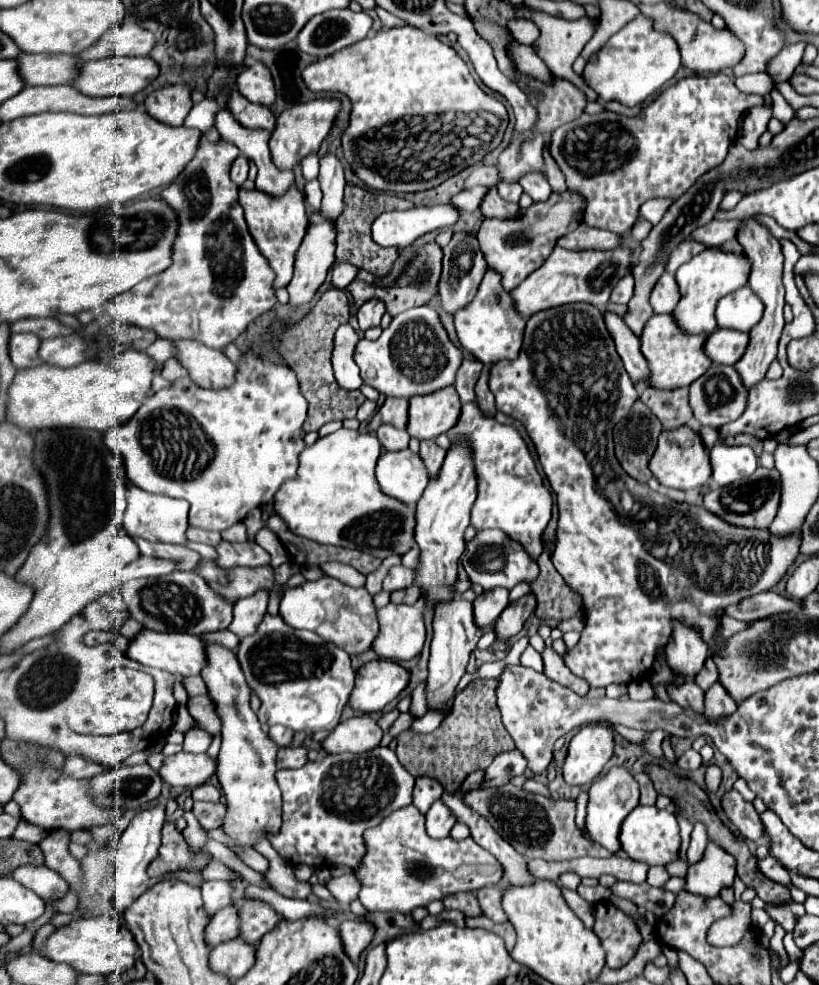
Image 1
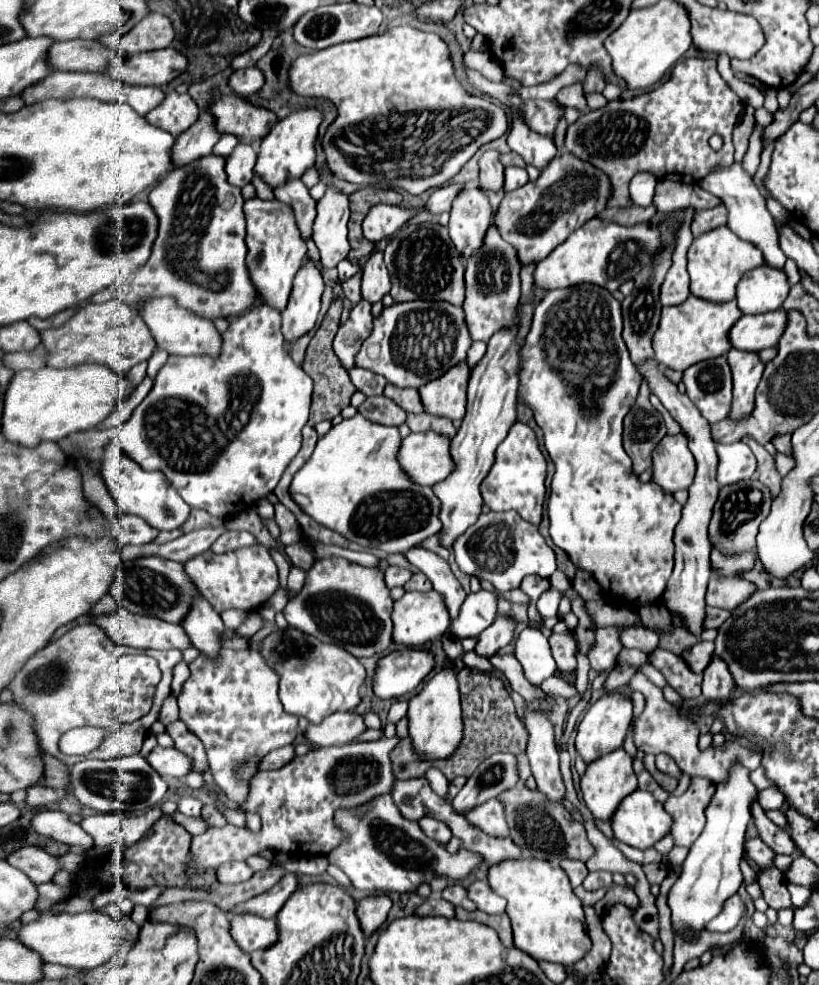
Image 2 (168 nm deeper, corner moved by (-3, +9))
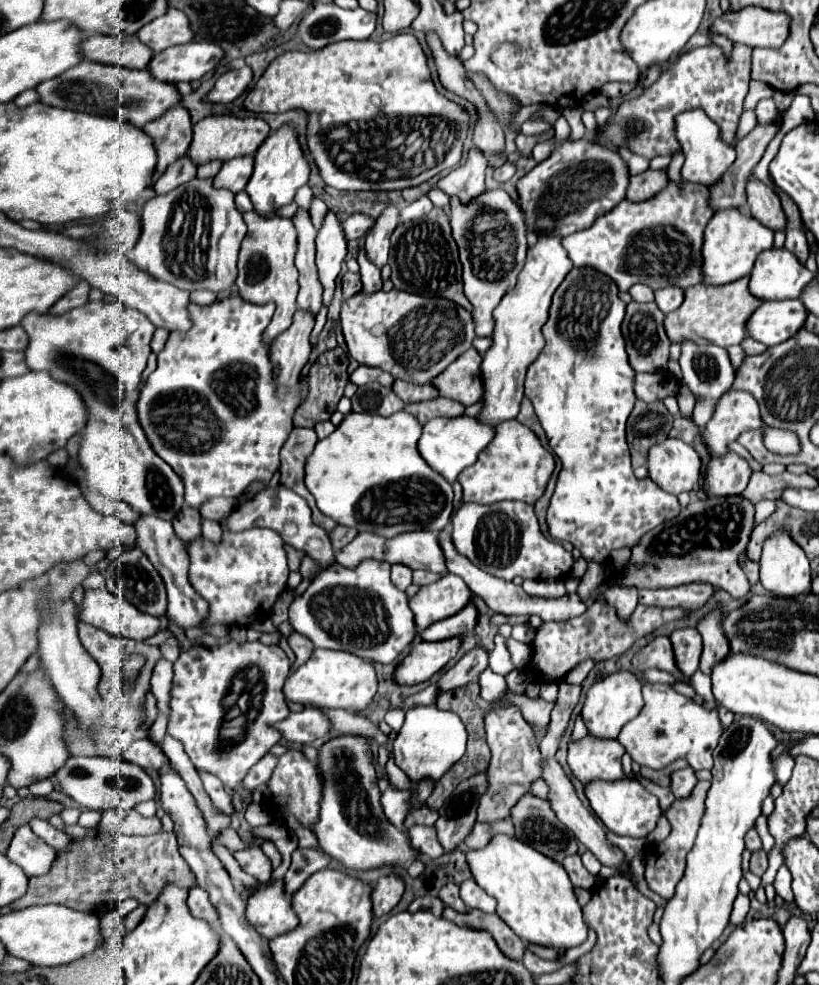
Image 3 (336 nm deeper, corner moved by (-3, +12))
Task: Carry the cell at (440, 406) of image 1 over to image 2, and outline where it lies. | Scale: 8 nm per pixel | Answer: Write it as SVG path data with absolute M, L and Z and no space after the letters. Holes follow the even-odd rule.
M463 360L445 372L435 382L429 382L419 388L421 400L425 404L425 412L447 416L451 420L461 420L465 416L465 402L467 402L467 382L469 382L471 368Z

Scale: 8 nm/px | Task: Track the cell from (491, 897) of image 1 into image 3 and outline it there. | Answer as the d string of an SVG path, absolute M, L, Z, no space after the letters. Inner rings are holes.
M467 879L461 883L461 899L469 909L481 909L485 913L495 913L497 899L487 895L473 879Z

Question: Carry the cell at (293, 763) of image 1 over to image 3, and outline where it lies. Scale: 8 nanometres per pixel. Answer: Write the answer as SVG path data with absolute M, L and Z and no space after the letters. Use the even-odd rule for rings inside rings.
M267 753L267 755L257 763L257 765L253 765L253 767L251 767L251 771L247 773L247 777L245 777L243 785L245 785L245 787L249 787L249 789L257 789L257 787L265 785L265 783L269 781L269 775L273 773L273 769L275 769L277 761L279 761L279 757L277 757L277 755Z

